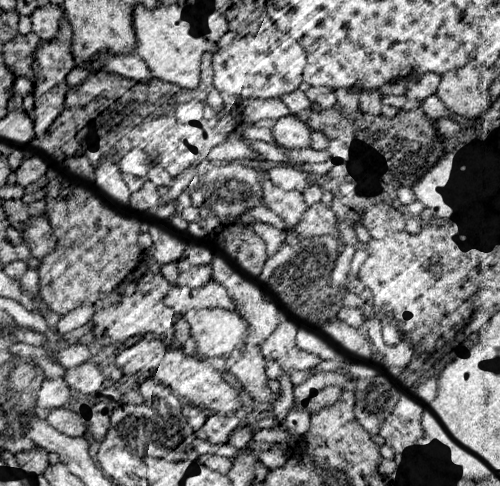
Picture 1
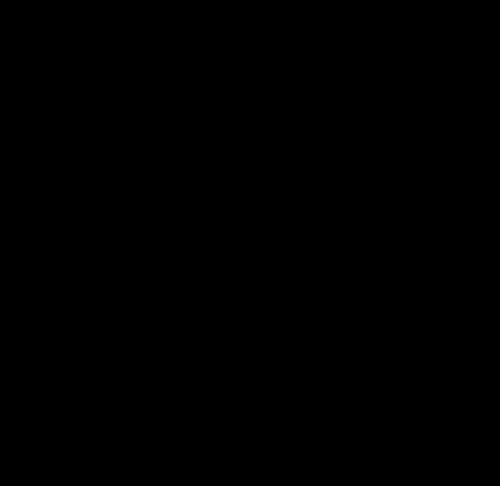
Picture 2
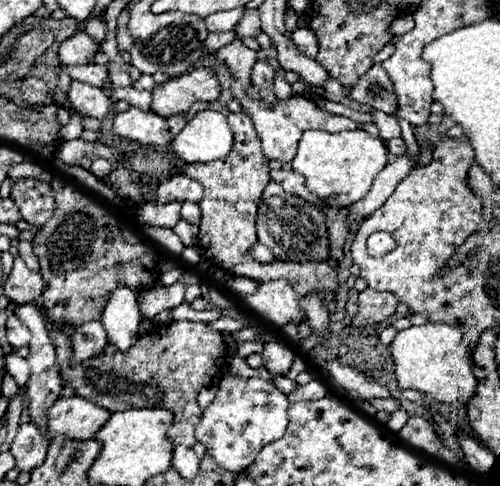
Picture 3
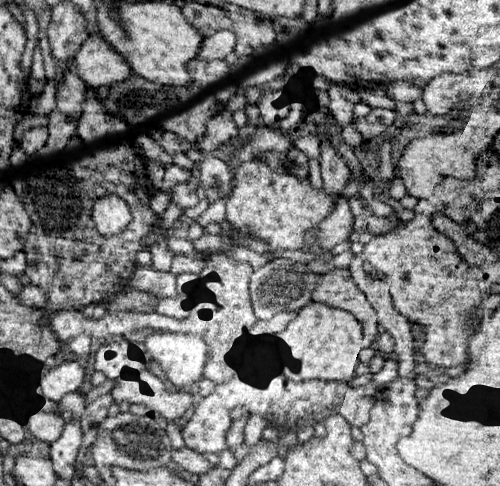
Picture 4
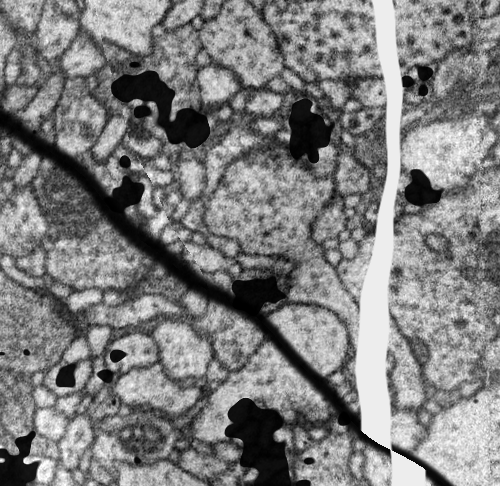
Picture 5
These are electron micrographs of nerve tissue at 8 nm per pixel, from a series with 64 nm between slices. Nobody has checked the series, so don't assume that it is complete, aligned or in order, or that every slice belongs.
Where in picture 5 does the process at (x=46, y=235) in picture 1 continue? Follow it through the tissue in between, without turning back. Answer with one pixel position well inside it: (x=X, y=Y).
(x=15, y=230)

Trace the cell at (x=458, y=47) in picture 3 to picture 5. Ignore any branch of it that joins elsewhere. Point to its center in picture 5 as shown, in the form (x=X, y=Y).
(x=484, y=456)

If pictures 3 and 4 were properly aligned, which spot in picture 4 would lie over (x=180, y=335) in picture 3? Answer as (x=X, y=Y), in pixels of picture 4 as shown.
(x=176, y=125)

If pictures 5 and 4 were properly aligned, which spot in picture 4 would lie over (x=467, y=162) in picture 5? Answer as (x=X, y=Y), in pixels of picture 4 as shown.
(x=471, y=141)

